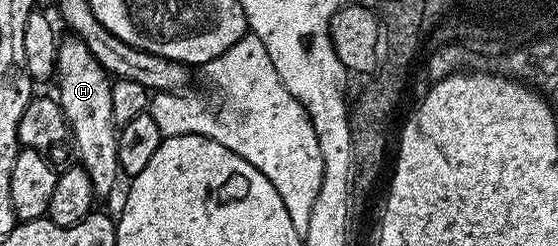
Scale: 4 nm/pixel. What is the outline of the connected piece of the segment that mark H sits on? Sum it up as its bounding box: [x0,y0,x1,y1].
[55,35,121,199]

